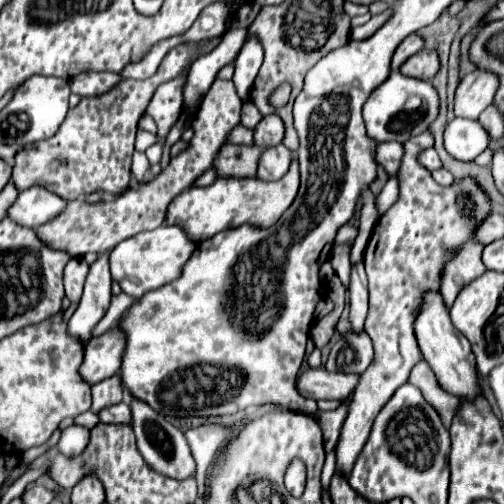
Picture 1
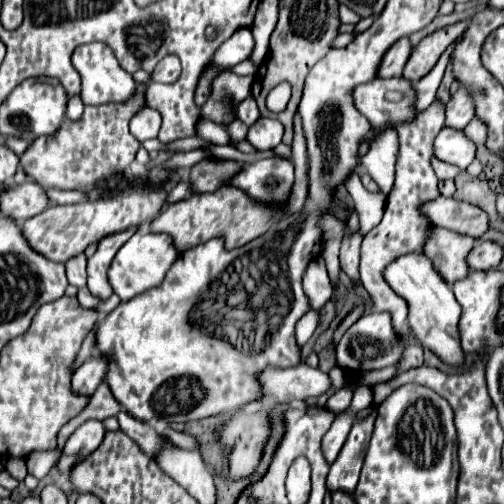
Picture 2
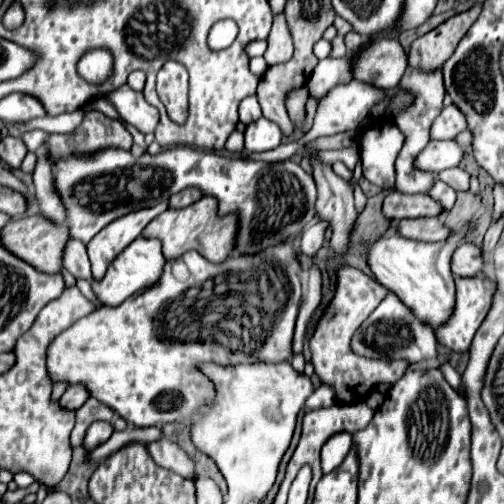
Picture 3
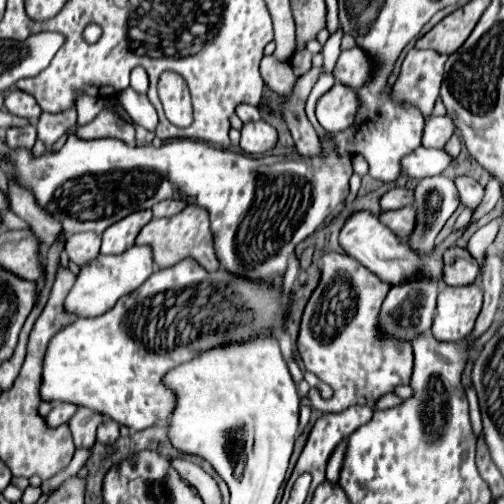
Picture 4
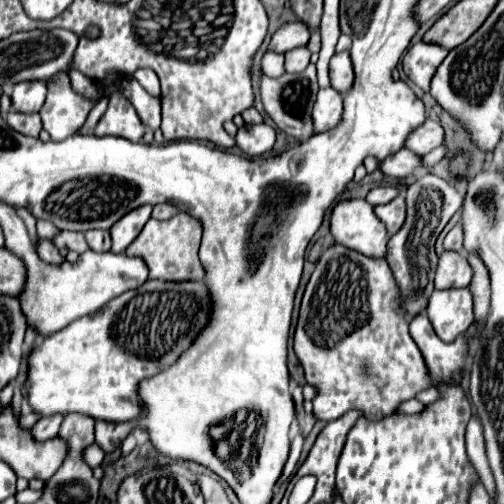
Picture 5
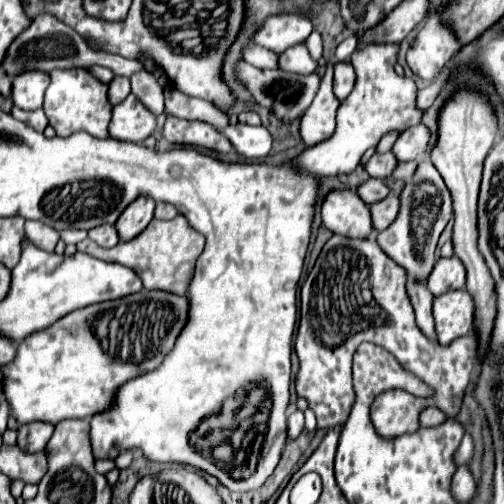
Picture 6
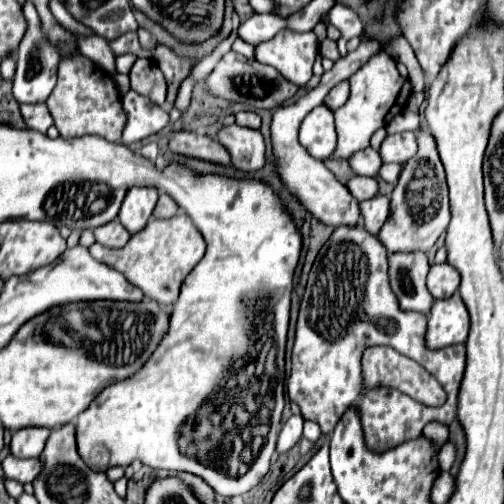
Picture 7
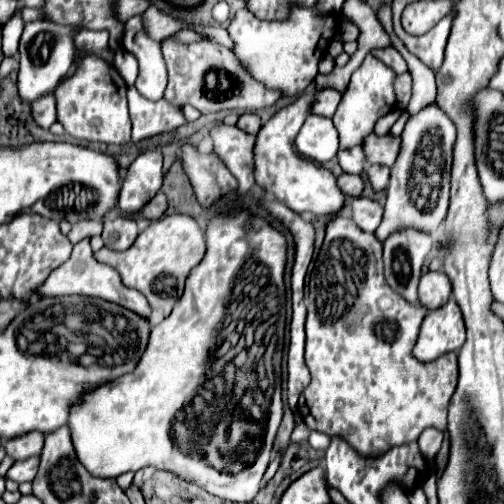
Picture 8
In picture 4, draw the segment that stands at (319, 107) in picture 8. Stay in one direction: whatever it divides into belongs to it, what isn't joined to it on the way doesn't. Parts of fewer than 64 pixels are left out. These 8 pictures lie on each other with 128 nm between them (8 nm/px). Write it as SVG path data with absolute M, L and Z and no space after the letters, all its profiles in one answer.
M356 46L356 48L344 50L340 54L340 58L338 58L336 66L334 66L334 78L340 84L356 90L368 80L370 70L372 70L372 66L370 66L366 54Z

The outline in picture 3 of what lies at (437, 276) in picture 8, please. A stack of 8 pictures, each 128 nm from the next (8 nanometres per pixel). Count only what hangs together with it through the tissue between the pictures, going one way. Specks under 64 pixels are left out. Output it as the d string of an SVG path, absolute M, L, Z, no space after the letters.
M470 242L460 244L452 254L452 272L460 278L470 278L470 276L478 276L480 270L482 270L482 260L478 246Z

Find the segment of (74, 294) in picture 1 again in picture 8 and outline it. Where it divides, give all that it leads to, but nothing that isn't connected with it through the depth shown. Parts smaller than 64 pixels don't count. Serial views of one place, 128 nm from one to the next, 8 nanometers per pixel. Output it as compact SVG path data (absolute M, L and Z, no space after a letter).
M110 216L104 220L104 246L110 250L128 250L128 246L136 240L138 236L138 226L136 220L132 218L122 218L122 216Z

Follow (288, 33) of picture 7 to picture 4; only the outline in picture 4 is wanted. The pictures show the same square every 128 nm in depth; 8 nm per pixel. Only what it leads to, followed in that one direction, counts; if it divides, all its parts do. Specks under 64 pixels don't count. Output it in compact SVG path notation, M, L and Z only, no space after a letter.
M296 50L290 56L290 66L292 66L296 76L302 76L304 72L310 70L310 58L312 58L312 54L308 50Z

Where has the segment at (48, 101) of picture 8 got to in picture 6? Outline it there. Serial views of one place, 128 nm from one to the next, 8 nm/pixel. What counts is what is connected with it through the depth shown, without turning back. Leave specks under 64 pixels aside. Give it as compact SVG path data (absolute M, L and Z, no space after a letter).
M12 108L12 116L16 118L16 120L22 120L22 122L26 122L28 126L32 126L32 128L36 128L36 132L44 132L44 128L48 126L48 118L46 118L46 114L44 114L44 110L40 108L40 110L30 110L30 112L26 112L26 110L20 110L20 108Z

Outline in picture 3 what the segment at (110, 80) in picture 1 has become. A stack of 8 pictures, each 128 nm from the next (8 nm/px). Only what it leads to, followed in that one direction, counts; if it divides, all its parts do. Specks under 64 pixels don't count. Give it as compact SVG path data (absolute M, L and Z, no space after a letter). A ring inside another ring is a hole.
M97 48L84 54L80 64L78 64L78 72L94 84L102 84L107 79L109 71L112 71L113 56L106 48ZM128 84L120 86L116 92L110 92L106 98L116 106L120 116L142 134L154 132L158 126L158 110L144 100L142 92L132 90Z

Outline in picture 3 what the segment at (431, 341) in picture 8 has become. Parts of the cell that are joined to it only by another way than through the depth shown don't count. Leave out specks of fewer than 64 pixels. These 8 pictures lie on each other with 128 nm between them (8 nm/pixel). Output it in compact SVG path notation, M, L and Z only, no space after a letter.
M474 276L474 278L468 278L468 280L456 278L454 310L452 310L450 318L434 330L438 344L442 344L442 346L446 346L446 348L450 348L454 352L466 352L470 348L470 344L472 344L472 338L474 338L478 326L482 324L484 316L488 314L494 292L496 292L496 284L494 284L494 280L490 280L486 276Z

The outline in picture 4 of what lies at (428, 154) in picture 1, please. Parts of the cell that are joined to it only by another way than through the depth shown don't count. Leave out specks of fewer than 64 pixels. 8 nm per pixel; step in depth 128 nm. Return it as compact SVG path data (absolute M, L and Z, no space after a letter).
M460 176L460 178L456 178L454 182L456 182L456 188L458 188L458 192L460 192L462 204L474 212L474 210L478 208L478 204L482 202L484 186L480 186L474 178L468 178L468 176Z

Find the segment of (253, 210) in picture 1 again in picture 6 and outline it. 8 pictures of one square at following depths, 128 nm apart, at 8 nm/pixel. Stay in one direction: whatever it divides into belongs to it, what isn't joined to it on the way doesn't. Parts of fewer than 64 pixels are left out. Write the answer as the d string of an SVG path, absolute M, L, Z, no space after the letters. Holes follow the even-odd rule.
M246 46L242 50L242 56L252 66L258 66L258 68L278 68L276 54L266 50L266 48L262 48L262 46ZM180 214L168 222L154 218L144 232L140 232L136 238L128 242L120 242L112 250L104 250L88 238L78 244L78 252L86 252L104 262L116 262L134 270L140 276L146 290L162 290L162 292L170 292L176 296L186 294L188 284L192 280L194 264L198 256L202 254L202 250L204 250L204 236L196 232Z

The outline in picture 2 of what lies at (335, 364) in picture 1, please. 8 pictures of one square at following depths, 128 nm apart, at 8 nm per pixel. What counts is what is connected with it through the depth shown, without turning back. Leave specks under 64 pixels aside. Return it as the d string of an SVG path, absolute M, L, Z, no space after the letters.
M370 312L362 316L340 340L338 344L338 366L350 372L358 370L378 370L384 366L398 364L400 356L404 354L404 340L396 336L396 356L394 356L394 326L390 312Z

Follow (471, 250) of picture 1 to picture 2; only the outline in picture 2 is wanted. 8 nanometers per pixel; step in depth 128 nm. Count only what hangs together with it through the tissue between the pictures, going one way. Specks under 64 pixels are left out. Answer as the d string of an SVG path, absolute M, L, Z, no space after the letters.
M434 226L424 242L424 254L430 256L444 280L454 284L470 272L466 268L466 256L474 244L476 240L470 236Z

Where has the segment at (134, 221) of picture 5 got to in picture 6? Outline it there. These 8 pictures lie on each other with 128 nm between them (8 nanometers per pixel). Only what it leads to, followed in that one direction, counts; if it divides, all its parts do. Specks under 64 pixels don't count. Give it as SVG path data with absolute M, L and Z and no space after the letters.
M138 196L116 220L120 240L132 240L138 236L154 218L154 200L150 196Z

